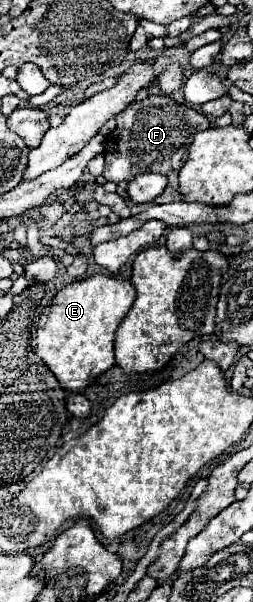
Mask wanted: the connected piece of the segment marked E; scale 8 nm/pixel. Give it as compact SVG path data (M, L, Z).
M89 275L87 279L73 281L65 285L51 301L51 305L43 311L41 323L37 329L37 355L47 363L47 367L53 371L53 375L59 379L61 387L73 393L83 391L87 385L93 383L93 379L101 373L105 373L109 367L115 365L113 355L113 339L115 329L119 327L121 319L127 315L129 307L135 301L135 287L129 279L123 277L109 277L109 275Z

